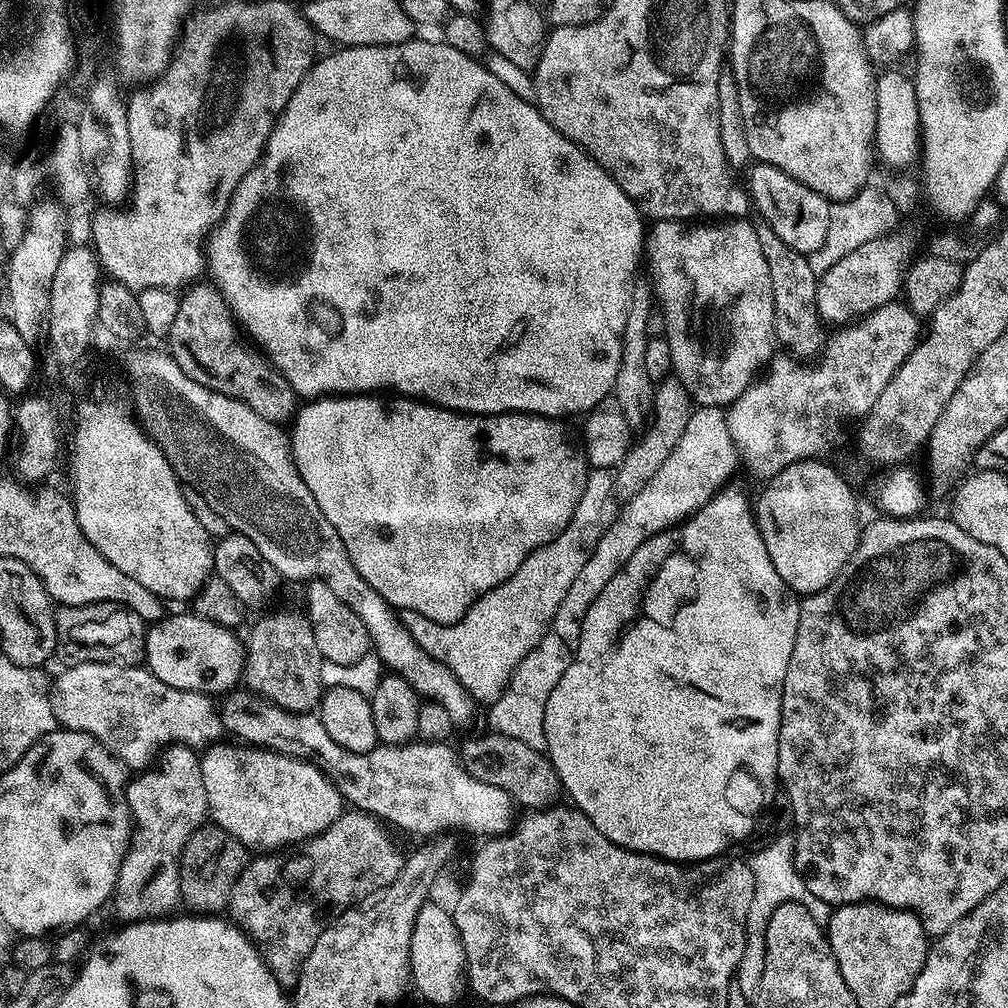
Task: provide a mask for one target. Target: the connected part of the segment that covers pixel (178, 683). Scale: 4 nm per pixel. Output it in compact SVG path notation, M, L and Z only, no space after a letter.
M195 614L188 616L165 615L147 629L144 638L144 660L148 671L153 672L166 686L174 686L178 690L194 690L209 694L227 694L241 683L244 675L245 645L236 637L237 633L230 628L223 628L214 622L206 622L206 618Z

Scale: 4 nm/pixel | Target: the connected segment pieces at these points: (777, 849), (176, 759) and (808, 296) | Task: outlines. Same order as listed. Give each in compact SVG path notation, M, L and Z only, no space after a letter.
M785 834L779 836L774 842L770 842L770 846L753 851L751 853L753 856L750 856L754 874L754 902L750 902L750 914L746 914L748 945L742 954L742 962L738 966L734 981L735 991L737 993L740 991L740 996L745 1002L756 999L756 990L760 986L764 955L766 954L766 926L770 922L770 914L774 914L774 910L778 910L778 906L793 900L806 906L806 910L810 910L810 914L814 914L816 920L827 921L830 915L830 905L814 898L814 894L810 894L810 890L806 890L806 882L802 882L802 878L796 873L796 863L792 857L795 845L795 839L791 835Z
M171 743L167 745L159 753L158 759L151 766L143 769L139 774L127 781L126 791L128 793L128 813L132 816L132 837L128 839L128 849L124 855L122 866L118 870L118 882L114 893L114 905L116 904L116 912L121 916L121 921L135 922L137 920L148 920L151 918L164 918L169 915L168 912L175 904L181 903L180 898L180 855L186 846L186 842L190 838L190 834L194 834L194 830L198 830L201 824L209 819L208 795L206 794L206 782L202 782L202 766L200 765L200 756L197 749L188 747L187 744Z
M764 224L757 227L756 232L772 282L775 341L781 347L783 345L785 347L783 349L793 359L807 360L806 358L812 357L815 359L821 355L826 343L825 325L816 309L818 274L810 266L808 256L794 251L792 247L787 247L774 234L771 227Z

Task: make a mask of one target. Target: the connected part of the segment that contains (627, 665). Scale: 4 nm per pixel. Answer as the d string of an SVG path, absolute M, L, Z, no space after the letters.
M725 486L716 495L706 502L706 506L699 508L693 516L689 516L683 524L677 524L675 528L667 528L665 532L659 532L657 536L650 537L646 542L634 550L634 554L625 562L624 568L606 582L602 594L594 598L590 610L586 610L586 618L582 618L582 638L578 638L578 646L572 654L570 666L566 666L566 674L558 678L558 686L554 686L550 699L546 702L546 746L547 757L551 760L554 770L560 779L560 787L567 794L573 805L594 822L594 826L610 842L628 849L629 852L644 852L647 856L660 856L663 860L674 860L677 862L695 862L698 860L709 860L712 856L727 853L731 844L747 841L750 833L756 829L756 822L760 819L765 808L771 804L772 799L778 795L778 730L780 729L780 707L782 706L782 694L786 682L786 666L790 666L790 654L794 650L794 638L798 634L798 618L800 617L801 597L793 592L786 582L782 582L782 574L774 570L774 562L770 562L770 554L766 554L766 542L762 538L760 528L756 524L756 514L753 501L740 488Z

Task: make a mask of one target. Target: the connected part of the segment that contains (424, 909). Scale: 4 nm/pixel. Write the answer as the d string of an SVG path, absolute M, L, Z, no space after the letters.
M432 903L423 904L414 922L414 934L410 938L411 983L432 1004L450 1004L466 988L466 965L464 947L452 914Z

